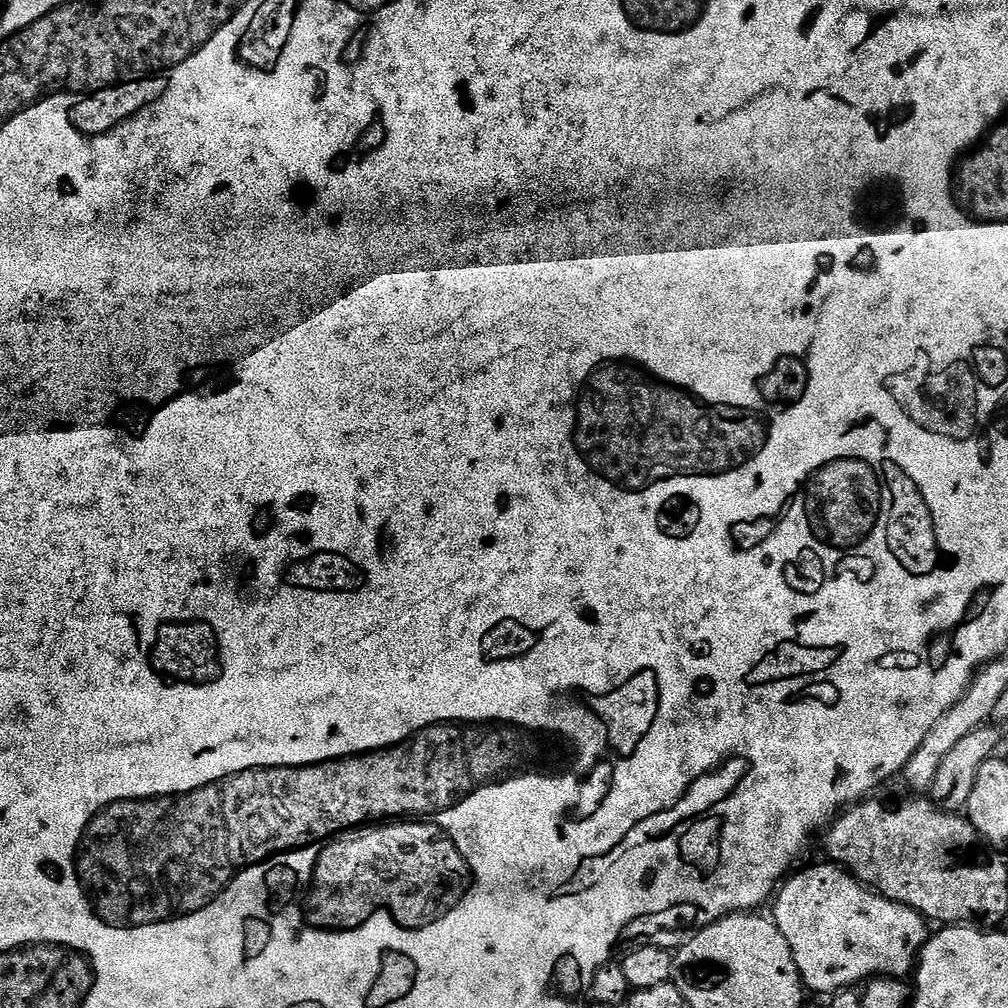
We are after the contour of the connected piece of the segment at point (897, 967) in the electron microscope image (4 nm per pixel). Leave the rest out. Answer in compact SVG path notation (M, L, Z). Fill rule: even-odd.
M823 863L793 871L779 885L770 911L790 946L805 989L831 994L863 985L869 978L907 977L930 935L924 917L864 887L843 868Z

